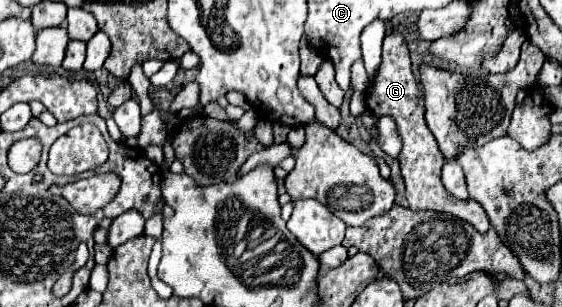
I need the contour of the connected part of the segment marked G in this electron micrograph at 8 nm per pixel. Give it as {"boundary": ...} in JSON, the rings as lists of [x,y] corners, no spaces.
{"boundary":[[[391,33],[383,41],[383,61],[377,71],[375,81],[369,85],[369,91],[365,95],[367,109],[373,111],[375,115],[391,115],[397,123],[397,135],[401,137],[401,153],[399,153],[399,163],[401,163],[401,173],[407,183],[407,201],[411,209],[433,209],[439,213],[449,213],[453,217],[459,217],[467,223],[471,223],[479,233],[489,231],[489,219],[485,215],[485,209],[473,201],[459,201],[453,199],[441,181],[441,170],[443,167],[443,155],[437,147],[437,141],[433,139],[433,133],[429,131],[425,123],[425,105],[423,105],[423,91],[411,71],[411,59],[409,59],[409,49],[399,33]]]}

